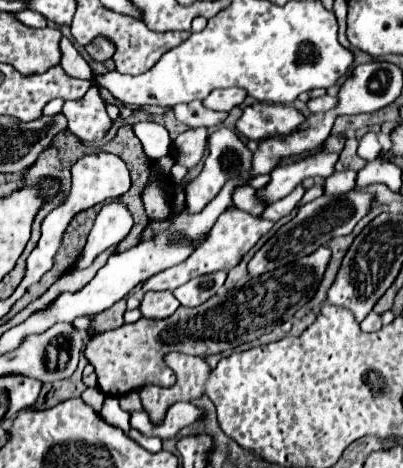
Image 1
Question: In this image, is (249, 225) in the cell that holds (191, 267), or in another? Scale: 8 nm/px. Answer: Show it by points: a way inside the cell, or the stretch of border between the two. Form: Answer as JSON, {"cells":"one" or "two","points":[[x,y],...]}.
{"cells":"one","points":[[245,223]]}

